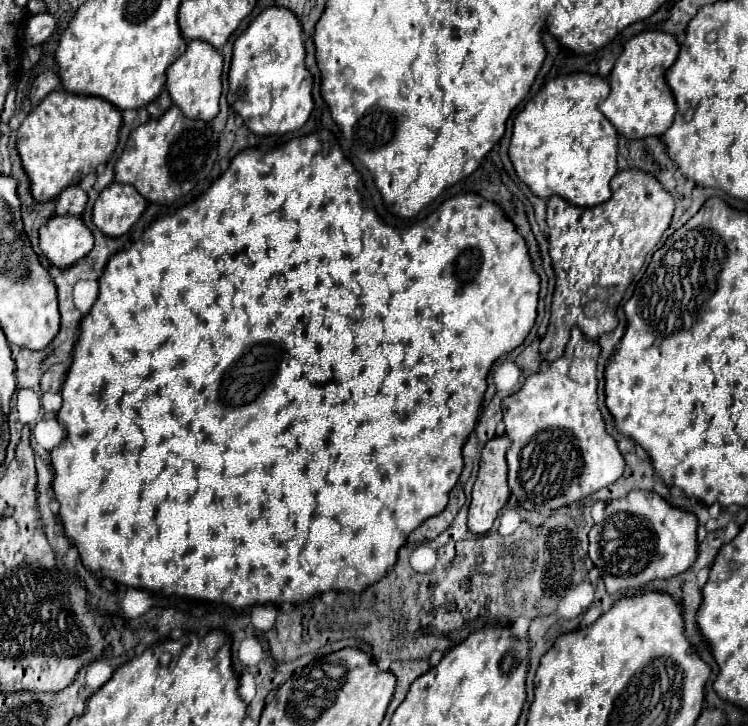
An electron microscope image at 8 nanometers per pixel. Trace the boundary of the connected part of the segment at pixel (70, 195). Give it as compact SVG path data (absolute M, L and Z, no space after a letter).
M69 186L57 196L57 214L71 214L81 216L87 204L87 194L81 186Z

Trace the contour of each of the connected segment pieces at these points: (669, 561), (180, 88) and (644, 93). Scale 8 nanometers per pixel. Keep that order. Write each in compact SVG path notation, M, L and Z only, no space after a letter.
M633 490L625 498L611 500L605 506L603 522L589 532L589 558L599 570L609 594L627 588L641 588L651 580L663 580L685 572L697 558L697 516L693 512L671 506L655 492Z
M191 40L179 60L167 68L167 90L173 104L177 104L185 116L199 120L213 120L219 114L219 98L223 92L223 56L205 40Z
M641 32L625 44L615 68L609 74L611 94L601 104L601 112L611 120L621 136L635 140L645 136L659 138L665 134L677 112L675 98L665 82L665 72L677 60L677 54L677 40L665 32Z

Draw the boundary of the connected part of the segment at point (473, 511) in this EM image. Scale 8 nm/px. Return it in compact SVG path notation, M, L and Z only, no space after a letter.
M503 434L503 436L495 436L491 438L483 450L481 450L481 460L479 460L479 472L477 472L477 480L473 484L473 496L471 496L471 506L469 506L469 530L473 534L485 534L499 510L505 506L505 502L509 500L509 486L507 486L507 462L505 462L505 454L509 450L509 438Z

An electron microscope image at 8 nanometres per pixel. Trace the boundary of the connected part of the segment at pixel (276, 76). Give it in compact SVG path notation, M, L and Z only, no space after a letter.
M271 6L263 10L251 24L249 28L235 40L235 54L231 60L229 68L229 104L233 110L243 118L245 126L261 136L267 134L287 134L293 130L299 130L307 120L313 110L313 78L311 72L305 66L305 44L301 38L301 22L293 12L287 8L277 8Z

